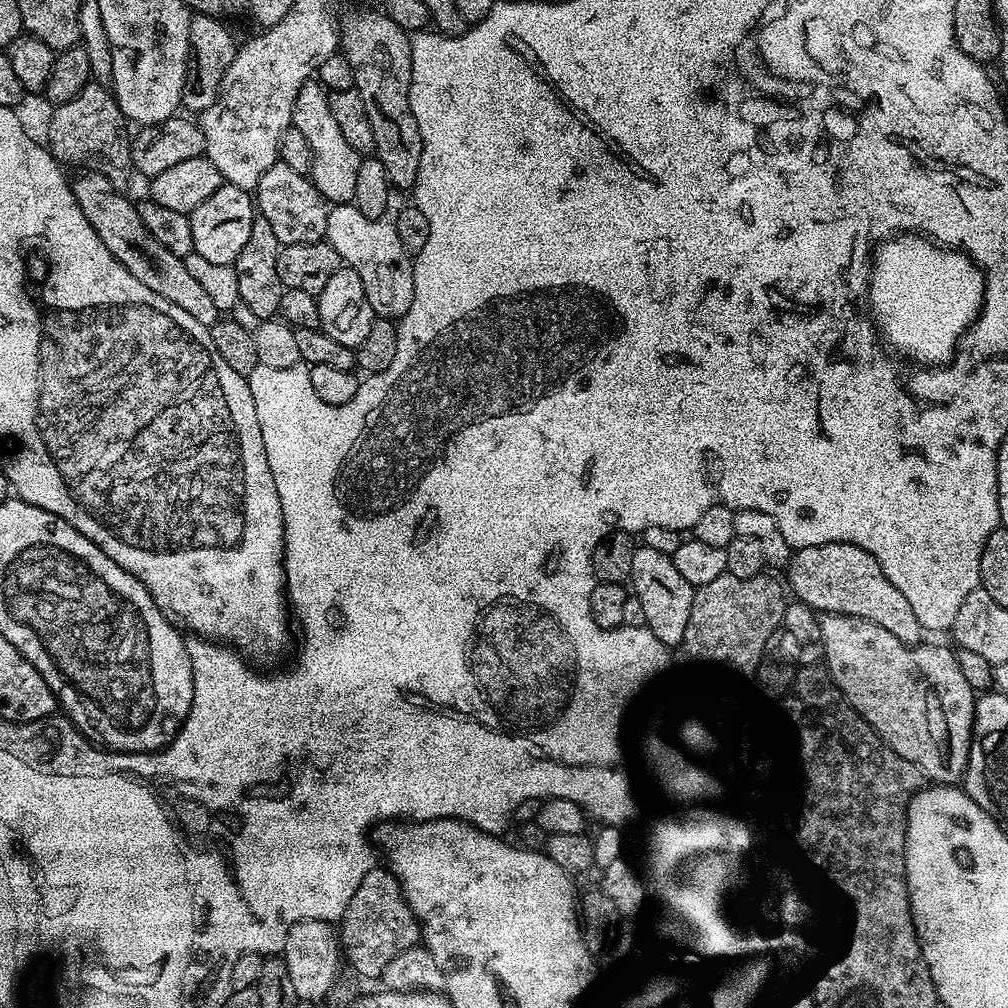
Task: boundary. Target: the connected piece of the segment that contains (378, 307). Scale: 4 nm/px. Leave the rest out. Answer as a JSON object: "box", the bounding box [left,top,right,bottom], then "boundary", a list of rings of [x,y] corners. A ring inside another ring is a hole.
{"box":[326,203,414,321],"boundary":[[[355,203],[333,204],[328,210],[326,240],[334,246],[341,261],[362,278],[362,290],[370,298],[373,313],[381,320],[399,321],[414,302],[414,260],[409,256],[395,223],[388,218],[373,218],[357,210]]]}

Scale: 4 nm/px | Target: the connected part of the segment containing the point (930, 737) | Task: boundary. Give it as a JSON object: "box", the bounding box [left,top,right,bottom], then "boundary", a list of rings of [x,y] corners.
{"box":[819,612,971,786],"boundary":[[[830,612],[819,617],[821,624],[822,638],[825,644],[824,660],[826,665],[832,670],[833,676],[836,678],[835,683],[850,697],[851,703],[854,705],[857,712],[861,714],[869,723],[876,728],[888,744],[902,756],[902,758],[910,759],[917,763],[922,768],[926,777],[931,778],[937,785],[940,786],[956,786],[965,779],[968,770],[968,761],[964,759],[964,743],[971,741],[971,729],[965,724],[953,724],[947,720],[945,706],[939,701],[940,696],[946,696],[952,691],[951,684],[956,684],[960,677],[963,676],[962,670],[959,669],[957,653],[948,648],[943,648],[940,644],[928,644],[929,642],[921,642],[919,644],[907,644],[904,640],[899,640],[890,634],[890,630],[886,630],[882,626],[878,626],[874,622],[870,622],[866,618],[858,618],[857,616],[847,616],[846,614],[838,614]]]}

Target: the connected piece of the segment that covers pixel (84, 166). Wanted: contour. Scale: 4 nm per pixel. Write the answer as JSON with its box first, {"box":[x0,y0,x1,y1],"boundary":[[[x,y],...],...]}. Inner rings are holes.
{"box":[46,82,134,189],"boundary":[[[89,82],[70,102],[57,104],[51,111],[46,147],[52,156],[69,169],[94,172],[106,177],[113,188],[127,189],[128,179],[134,176],[132,146],[129,125],[115,95],[105,85]]]}

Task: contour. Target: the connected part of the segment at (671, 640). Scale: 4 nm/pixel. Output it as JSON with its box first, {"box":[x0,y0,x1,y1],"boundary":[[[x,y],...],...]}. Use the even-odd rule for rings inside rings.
{"box":[630,547,696,645],"boundary":[[[637,547],[630,577],[630,592],[642,602],[648,629],[663,644],[679,645],[682,634],[686,634],[686,626],[690,622],[690,610],[694,606],[696,588],[690,582],[686,582],[686,578],[682,578],[682,573],[678,566],[674,566],[672,557],[653,548]]]}

